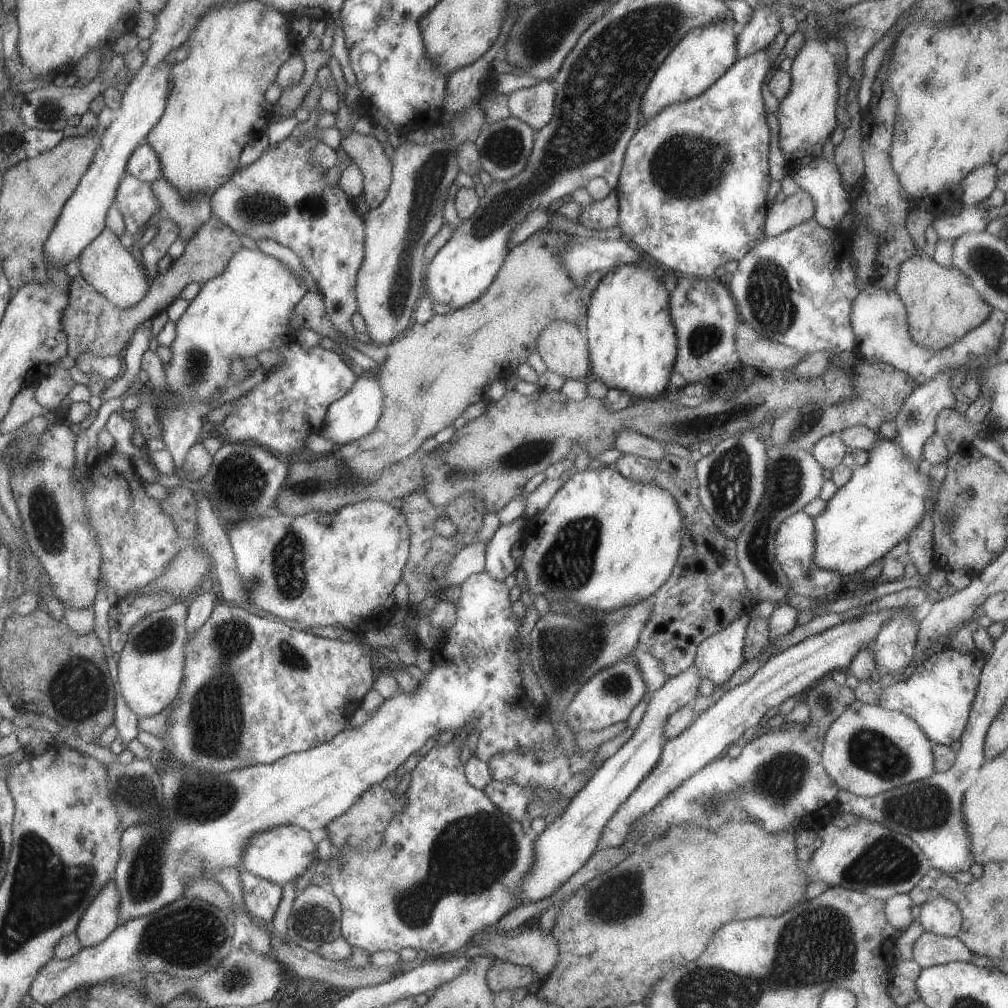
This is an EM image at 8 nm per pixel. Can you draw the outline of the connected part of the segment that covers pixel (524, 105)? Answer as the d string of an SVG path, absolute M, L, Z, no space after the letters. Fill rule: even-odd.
M541 81L533 87L512 92L507 103L512 115L538 132L554 116L556 93L555 82Z

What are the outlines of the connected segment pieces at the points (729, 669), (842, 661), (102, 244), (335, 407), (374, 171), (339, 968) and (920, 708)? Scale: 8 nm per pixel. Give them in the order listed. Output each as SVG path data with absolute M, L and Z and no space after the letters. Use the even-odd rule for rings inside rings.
M750 615L734 619L725 629L699 644L694 665L702 678L722 685L745 663L745 636L750 619Z
M897 608L862 614L857 619L826 629L771 656L748 682L730 690L712 707L697 714L694 722L684 732L664 740L660 760L606 823L598 849L626 843L626 833L638 818L649 813L671 790L702 770L711 760L725 754L750 727L763 725L766 711L770 708L779 707L786 699L814 688L830 672L848 672L857 651L873 645L881 626L898 612Z
M106 227L102 234L99 234L79 254L79 267L84 280L121 309L137 305L150 288L148 274L144 274L142 266L125 244L123 238L120 238L110 227Z
M365 373L355 382L346 396L334 401L326 411L322 428L317 432L323 439L333 442L336 448L357 441L375 430L383 409L383 392L377 373Z
M350 131L342 137L345 156L358 165L364 175L363 196L368 209L381 204L393 181L391 157L374 134L363 135Z
M249 911L248 914L251 916L251 919L260 928L262 928L262 930L265 930L271 936L271 945L273 950L272 956L274 956L274 958L284 967L292 970L292 972L299 976L299 978L309 978L325 982L340 990L352 990L359 989L360 987L374 986L378 983L390 980L390 976L392 976L394 968L396 967L395 965L389 967L378 967L372 962L365 967L349 967L344 961L329 961L328 959L321 957L317 952L310 952L305 948L302 948L297 942L294 942L294 940L289 937L286 940L281 939L275 933L271 922L263 921L261 918L258 918Z
M945 646L918 664L912 676L907 679L900 677L897 682L884 688L879 705L889 711L907 714L922 727L933 743L950 747L952 742L961 740L968 724L987 656L978 648L971 653L961 654L953 647Z

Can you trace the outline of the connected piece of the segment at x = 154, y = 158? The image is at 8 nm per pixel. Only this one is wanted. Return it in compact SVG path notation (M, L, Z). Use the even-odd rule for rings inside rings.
M143 142L132 152L126 172L145 183L154 182L161 177L160 159L147 142Z

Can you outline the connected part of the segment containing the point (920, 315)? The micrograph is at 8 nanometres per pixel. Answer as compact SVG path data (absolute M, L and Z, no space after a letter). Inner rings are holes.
M926 254L905 260L899 268L894 288L907 310L907 323L912 340L929 351L951 347L980 326L993 309L982 295L968 282L958 268L941 267Z

